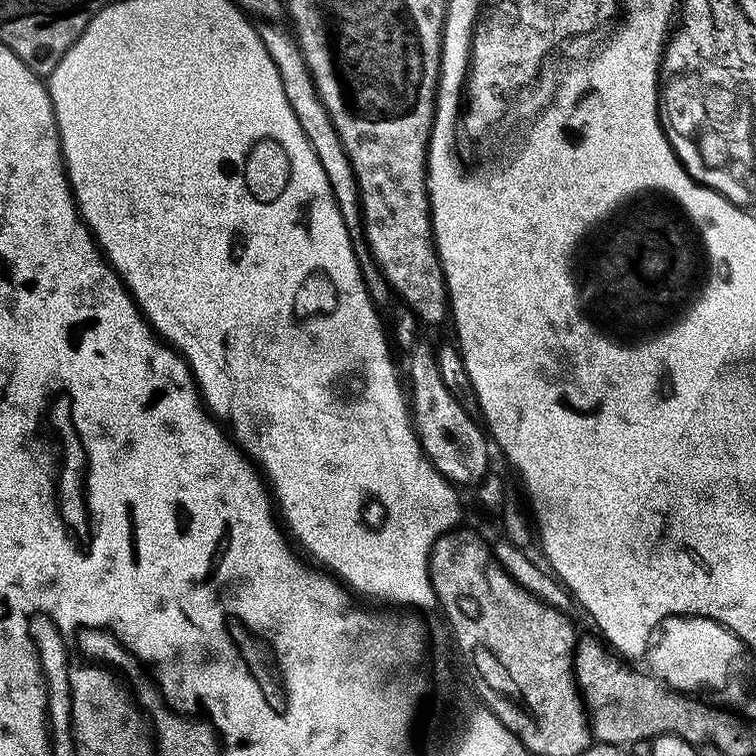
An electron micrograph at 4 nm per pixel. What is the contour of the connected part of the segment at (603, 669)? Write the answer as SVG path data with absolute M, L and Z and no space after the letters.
M581 635L577 639L572 671L591 725L591 735L599 743L633 746L639 740L651 742L655 736L678 734L686 738L686 742L699 745L700 740L712 741L712 728L737 728L742 723L740 716L707 708L699 704L704 703L699 699L669 690L647 671L635 672L627 668L624 665L627 663L619 655L613 654L599 635L591 635Z

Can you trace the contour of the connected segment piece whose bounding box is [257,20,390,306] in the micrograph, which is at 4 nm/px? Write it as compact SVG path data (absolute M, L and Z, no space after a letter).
M264 20L257 25L257 32L259 37L262 38L262 44L266 48L266 52L270 55L271 61L274 62L275 68L279 72L286 100L290 104L295 118L298 119L299 125L302 126L303 133L307 135L308 141L314 146L322 168L326 171L331 189L334 190L335 201L338 202L339 213L342 214L347 233L350 234L351 247L354 249L356 260L359 262L360 272L363 274L368 294L374 304L382 306L388 296L390 297L390 289L387 280L381 275L380 269L374 264L372 256L369 254L368 244L364 240L360 188L357 186L356 175L341 145L341 139L338 138L337 131L334 130L334 124L329 118L329 112L322 106L320 96L317 94L316 87L313 84L312 75L310 75L305 60L301 56L300 45L297 44L295 37L281 26L281 23Z

